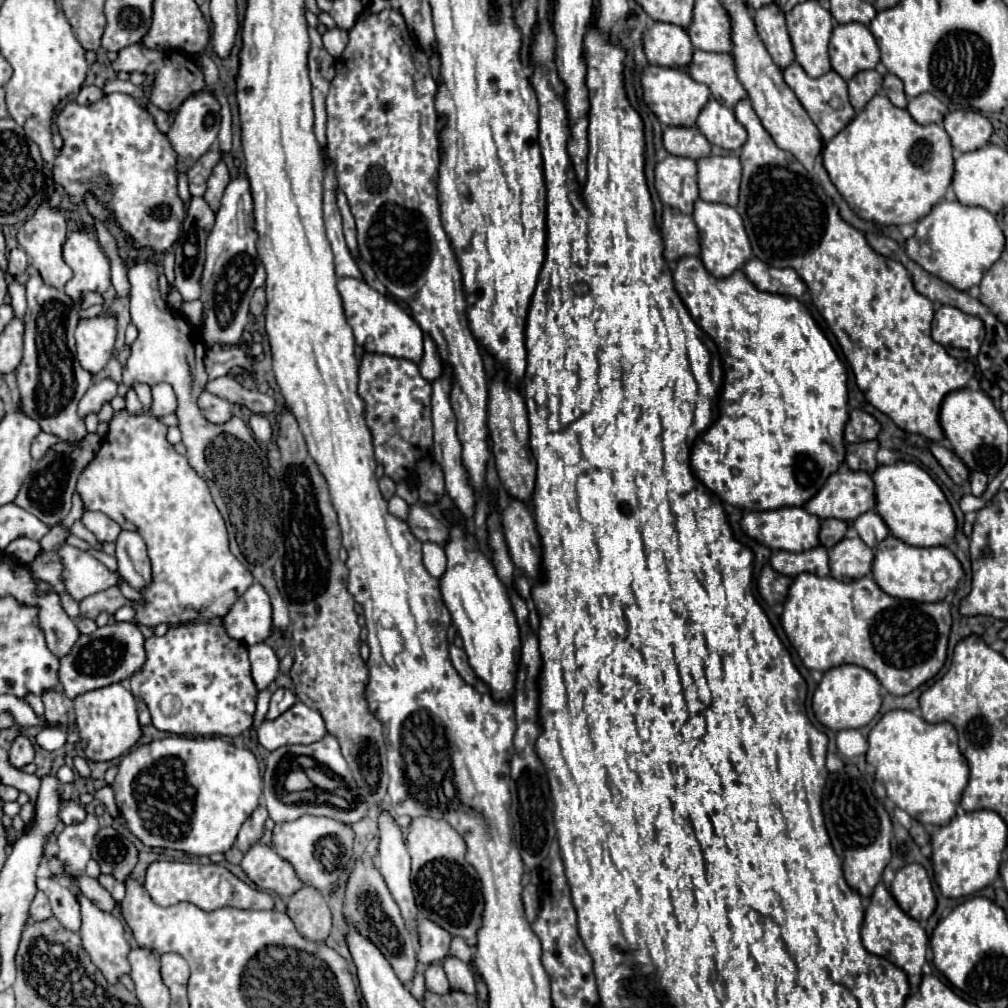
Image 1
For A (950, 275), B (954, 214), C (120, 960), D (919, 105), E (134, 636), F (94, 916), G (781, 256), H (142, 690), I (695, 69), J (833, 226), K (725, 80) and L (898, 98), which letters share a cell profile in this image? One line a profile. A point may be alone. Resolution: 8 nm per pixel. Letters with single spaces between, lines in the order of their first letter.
A B
C F
D
E
G J
H
I K
L

